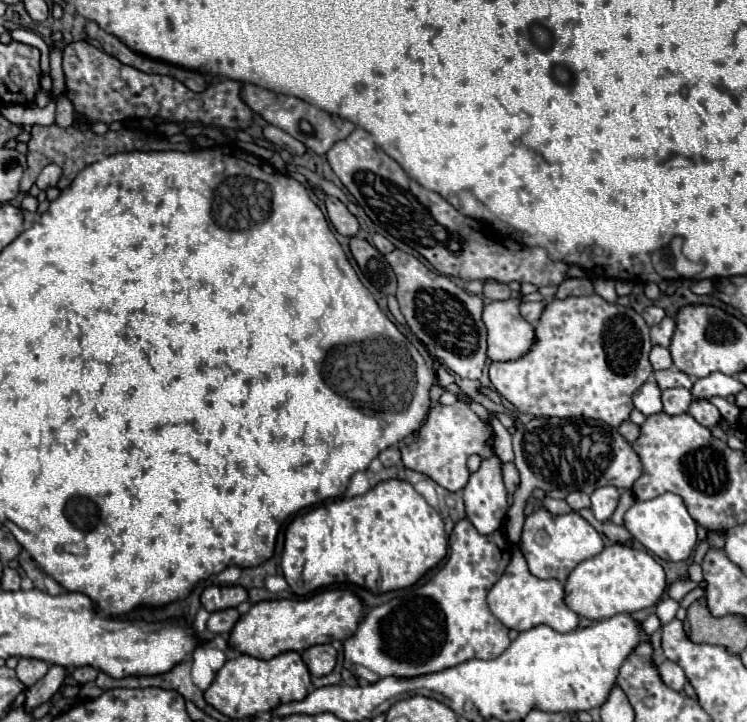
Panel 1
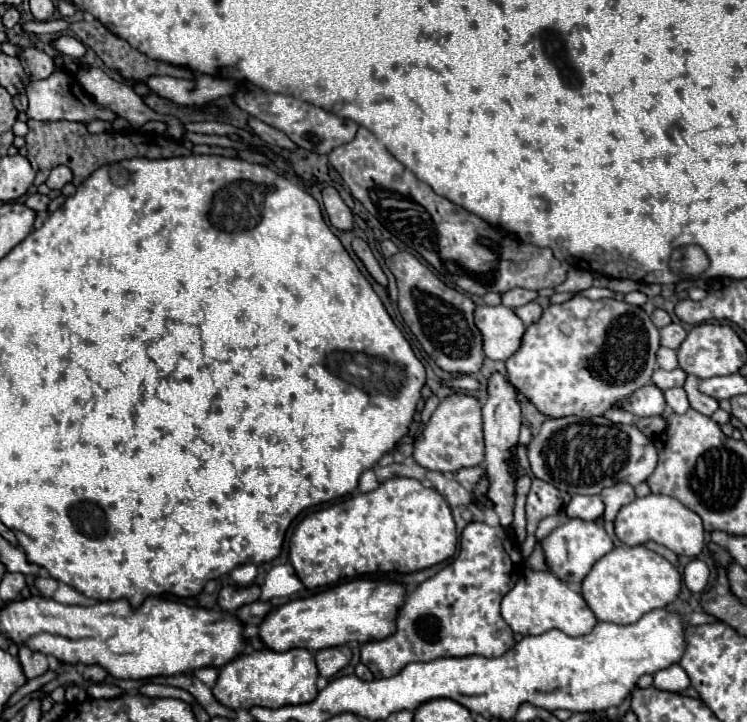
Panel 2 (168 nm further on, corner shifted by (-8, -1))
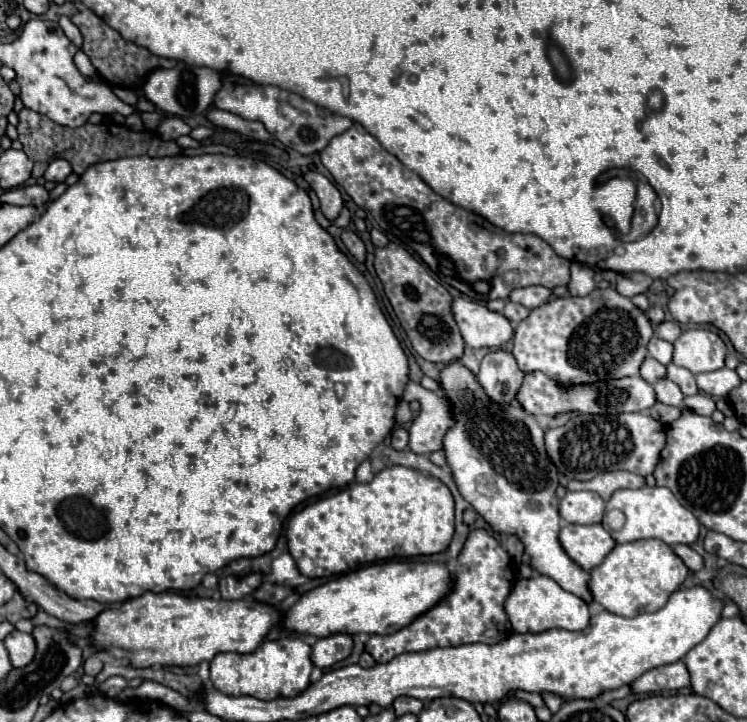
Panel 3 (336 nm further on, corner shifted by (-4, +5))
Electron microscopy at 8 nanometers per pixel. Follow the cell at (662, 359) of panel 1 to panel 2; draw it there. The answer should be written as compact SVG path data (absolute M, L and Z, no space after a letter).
M659 347L657 365L661 369L675 369L677 367L677 353L673 349L669 349L669 347Z

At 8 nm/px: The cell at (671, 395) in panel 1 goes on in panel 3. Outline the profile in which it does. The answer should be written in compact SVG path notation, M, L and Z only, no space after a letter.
M661 379L653 385L655 393L657 393L657 401L665 403L665 405L675 405L675 407L681 407L683 405L683 399L685 395L681 393L681 389L677 389L677 385L669 379Z

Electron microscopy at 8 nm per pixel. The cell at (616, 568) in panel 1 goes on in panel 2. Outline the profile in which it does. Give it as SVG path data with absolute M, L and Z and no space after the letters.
M615 547L601 561L593 565L583 579L583 599L599 621L611 621L619 625L631 625L645 613L667 607L681 591L681 573L659 553L637 547Z

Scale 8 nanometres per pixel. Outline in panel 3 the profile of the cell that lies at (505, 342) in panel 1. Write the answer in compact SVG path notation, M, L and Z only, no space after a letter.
M455 299L453 315L467 347L501 349L513 337L511 321L471 299Z

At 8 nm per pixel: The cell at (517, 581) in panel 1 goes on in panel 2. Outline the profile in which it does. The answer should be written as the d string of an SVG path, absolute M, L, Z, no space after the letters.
M527 569L525 575L517 581L517 585L503 597L501 617L515 633L521 635L541 635L549 629L559 629L571 637L579 637L587 635L597 623L593 611L587 607L585 599L579 593L571 591L555 575L531 569Z

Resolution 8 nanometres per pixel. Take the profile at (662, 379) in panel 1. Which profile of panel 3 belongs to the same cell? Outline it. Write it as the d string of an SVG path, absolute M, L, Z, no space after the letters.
M647 357L641 365L641 377L649 383L655 383L665 377L665 369L667 369L665 365L661 365L659 361L653 361L653 357Z

